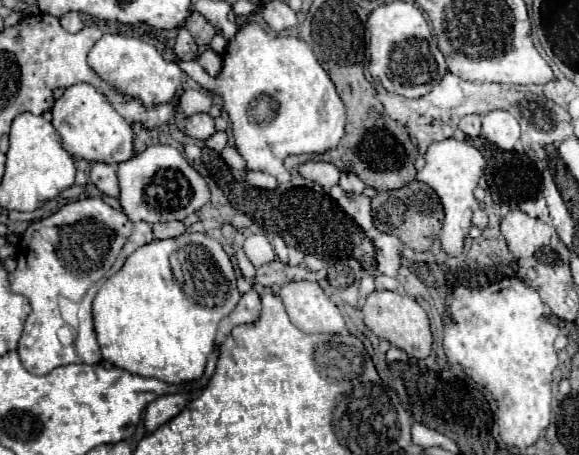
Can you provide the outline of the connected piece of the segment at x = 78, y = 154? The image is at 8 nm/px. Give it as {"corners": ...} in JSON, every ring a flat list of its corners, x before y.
{"corners":[[75,84,65,90,65,94,53,104,53,126,59,134,63,148,79,160,89,162,107,162,107,164,119,164,129,160,133,152,133,130,131,124,123,120,121,114,117,114,105,100,103,94,99,94,89,84]]}

